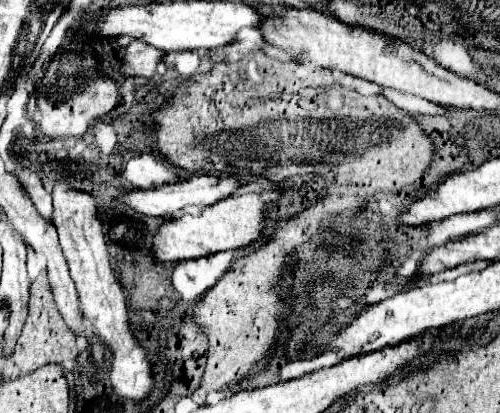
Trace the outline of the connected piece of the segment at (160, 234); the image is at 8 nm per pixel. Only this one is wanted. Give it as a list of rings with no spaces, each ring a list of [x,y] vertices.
[[[270,186],[270,188],[264,188],[260,194],[238,194],[238,196],[220,200],[204,208],[196,216],[184,214],[180,218],[164,222],[154,234],[154,244],[150,248],[150,254],[154,262],[166,264],[166,262],[182,262],[182,260],[202,258],[216,252],[248,246],[254,240],[258,240],[262,234],[266,204],[276,202],[280,196],[282,192],[276,186]]]

